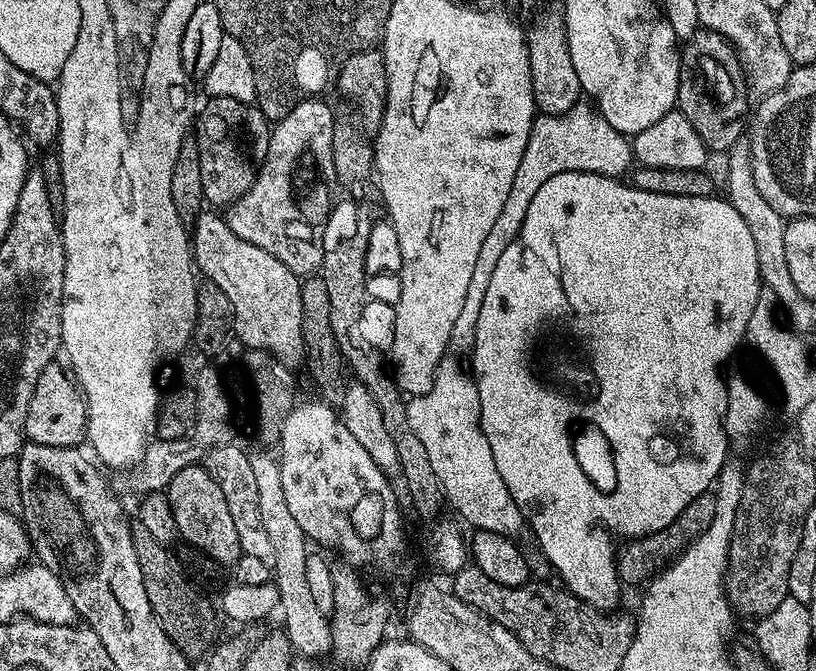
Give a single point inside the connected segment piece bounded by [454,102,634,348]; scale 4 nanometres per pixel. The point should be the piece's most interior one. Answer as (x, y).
(581, 140)

